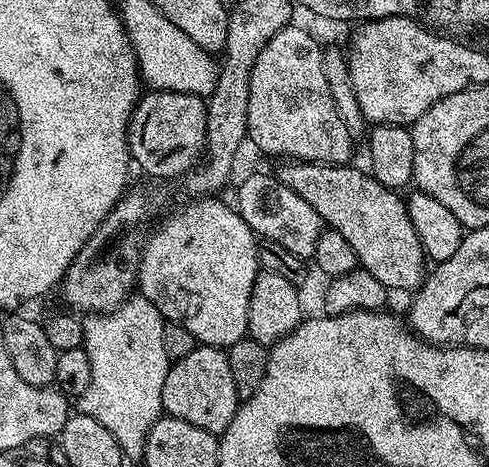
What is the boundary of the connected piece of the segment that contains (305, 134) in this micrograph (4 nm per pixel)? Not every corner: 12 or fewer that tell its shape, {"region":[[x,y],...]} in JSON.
{"region":[[288,24],[249,80],[247,136],[279,160],[352,161],[324,47]]}

